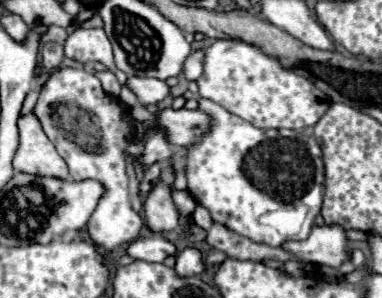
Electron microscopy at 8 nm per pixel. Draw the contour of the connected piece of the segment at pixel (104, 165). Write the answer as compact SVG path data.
M84 69L54 71L46 81L46 85L42 87L34 113L38 115L50 141L56 145L60 157L68 163L70 177L76 181L96 179L106 187L104 197L100 199L96 211L88 221L90 239L106 251L112 251L124 243L134 241L140 233L142 219L136 211L132 211L128 199L126 147L134 139L130 115L124 109L120 109L114 97L104 93L98 77L94 73L86 73Z

